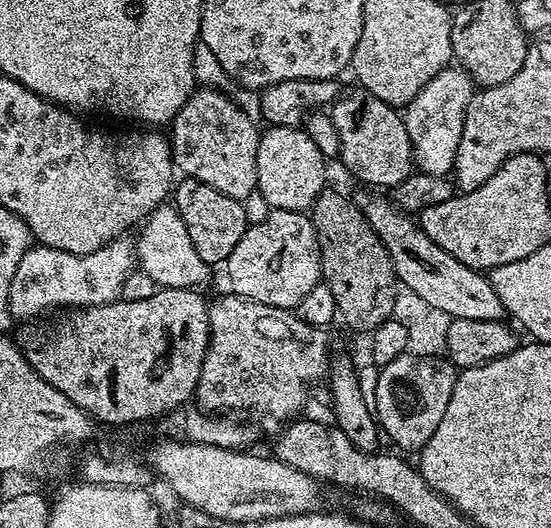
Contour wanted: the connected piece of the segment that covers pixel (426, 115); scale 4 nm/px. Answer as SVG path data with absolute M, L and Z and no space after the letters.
M459 66L443 68L403 109L406 134L410 138L415 167L426 174L448 176L455 169L458 142L462 138L464 111L474 95L472 79Z

